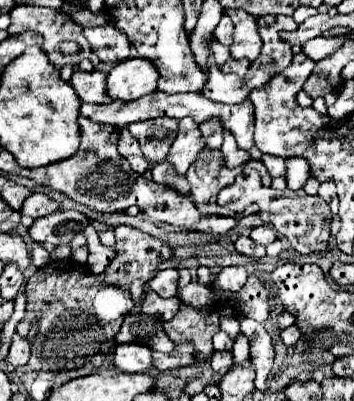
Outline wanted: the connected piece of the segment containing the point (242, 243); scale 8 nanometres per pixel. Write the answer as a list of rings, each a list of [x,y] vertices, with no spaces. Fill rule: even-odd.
[[[241,236],[233,246],[235,246],[237,254],[247,256],[247,258],[251,258],[251,260],[257,260],[257,258],[263,258],[263,256],[265,256],[265,246],[257,246],[257,244],[255,244],[251,238],[247,238],[247,236]]]

